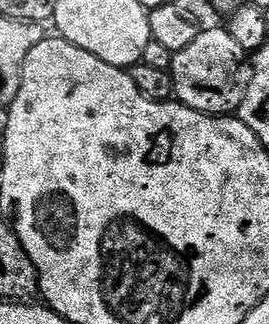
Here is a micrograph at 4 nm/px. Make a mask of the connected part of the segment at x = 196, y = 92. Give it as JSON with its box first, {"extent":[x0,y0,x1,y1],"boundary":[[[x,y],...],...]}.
{"extent":[171,29,251,116],"boundary":[[[202,29],[196,40],[187,44],[187,48],[183,48],[179,53],[173,55],[173,69],[171,71],[173,92],[176,101],[180,102],[182,106],[191,108],[203,116],[229,116],[241,109],[241,101],[249,87],[250,73],[251,62],[247,57],[247,51],[239,48],[239,44],[235,44],[228,29]]]}

